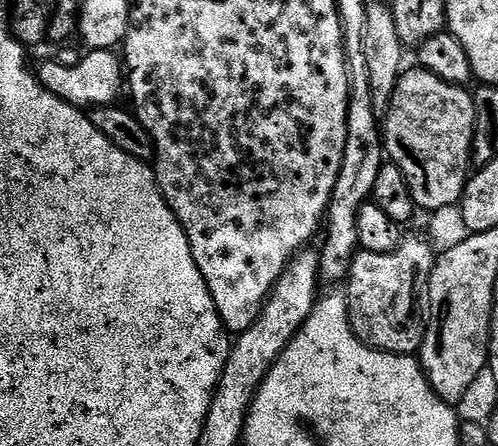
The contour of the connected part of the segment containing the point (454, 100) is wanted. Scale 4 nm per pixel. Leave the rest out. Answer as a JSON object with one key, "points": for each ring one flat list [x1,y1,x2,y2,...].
{"points":[[405,70,400,76,388,117,382,123,383,145,387,158,404,175,415,206,421,212,433,213,464,198,468,167,473,162,478,106,471,90,447,83,430,71,415,70]]}

